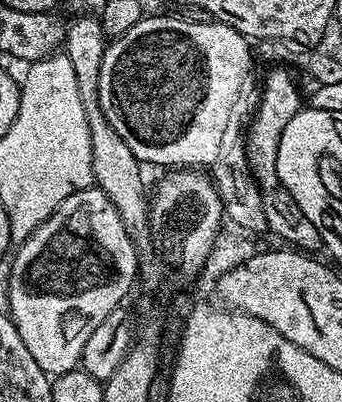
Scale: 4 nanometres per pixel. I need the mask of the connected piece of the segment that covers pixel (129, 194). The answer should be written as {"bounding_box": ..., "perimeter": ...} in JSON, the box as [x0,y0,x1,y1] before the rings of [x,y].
{"bounding_box":[62,16,150,239],"perimeter":[[[99,16],[80,17],[73,25],[71,22],[67,26],[62,52],[73,64],[74,75],[78,75],[78,91],[82,94],[82,107],[86,107],[86,119],[90,127],[95,184],[114,203],[114,207],[124,218],[124,226],[133,238],[141,239],[140,237],[148,233],[148,221],[150,225],[150,203],[144,199],[144,177],[140,174],[142,163],[134,155],[134,151],[130,151],[130,147],[126,147],[122,139],[118,139],[118,131],[110,127],[98,99],[98,79],[102,71],[105,48],[106,38]]]}

